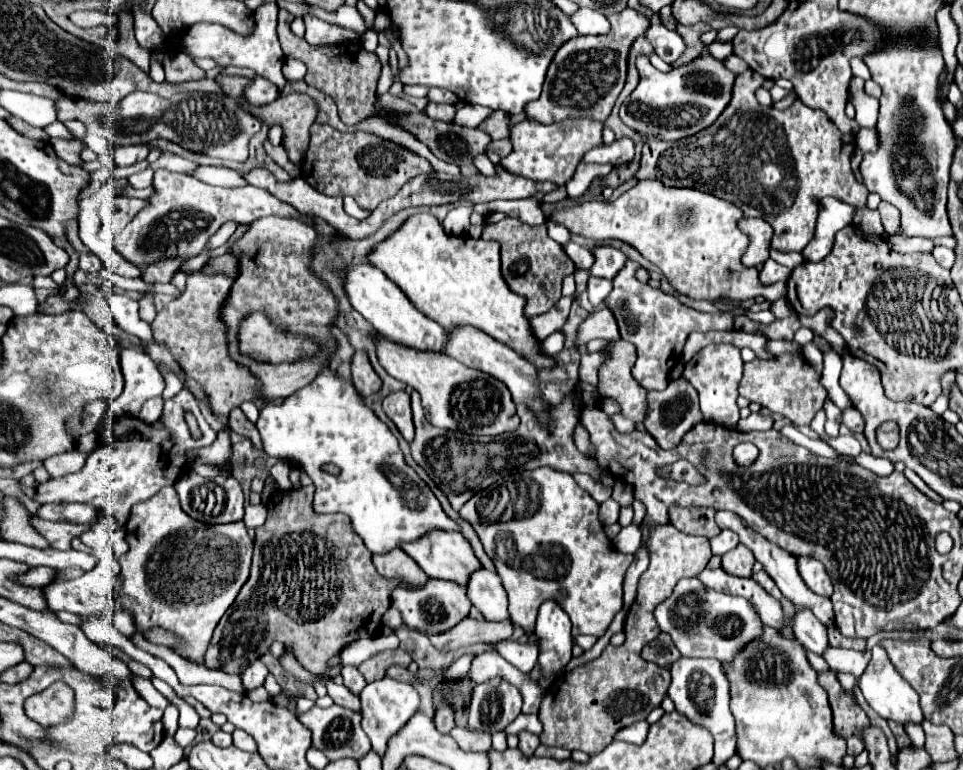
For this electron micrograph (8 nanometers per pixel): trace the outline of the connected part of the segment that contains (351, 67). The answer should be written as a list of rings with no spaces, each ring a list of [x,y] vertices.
[[[279,10],[279,42],[287,58],[297,58],[307,66],[305,82],[315,86],[323,94],[331,96],[339,108],[339,116],[345,124],[353,126],[365,116],[375,112],[375,86],[381,72],[381,64],[375,54],[369,54],[361,44],[343,44],[343,46],[309,46],[303,38],[297,38],[291,32],[290,24],[294,16],[287,10]]]

